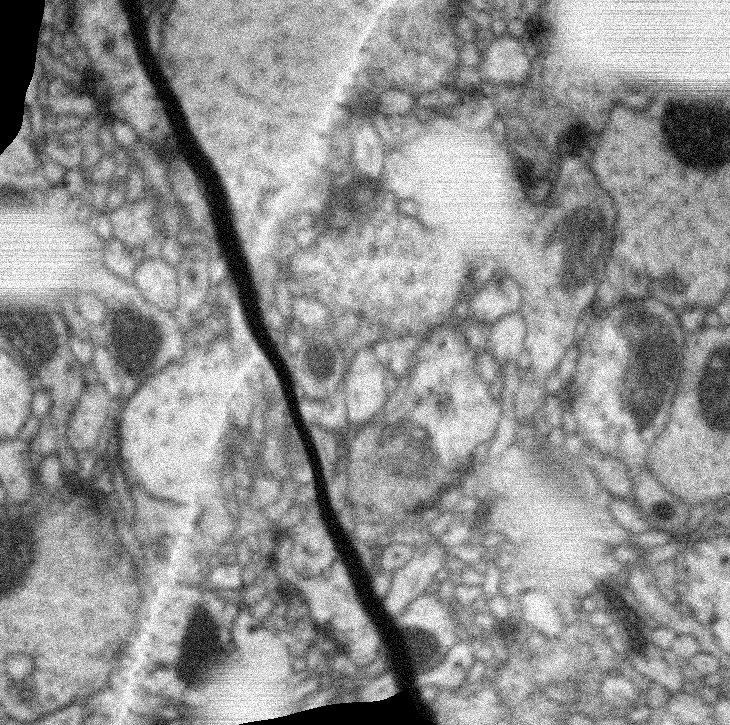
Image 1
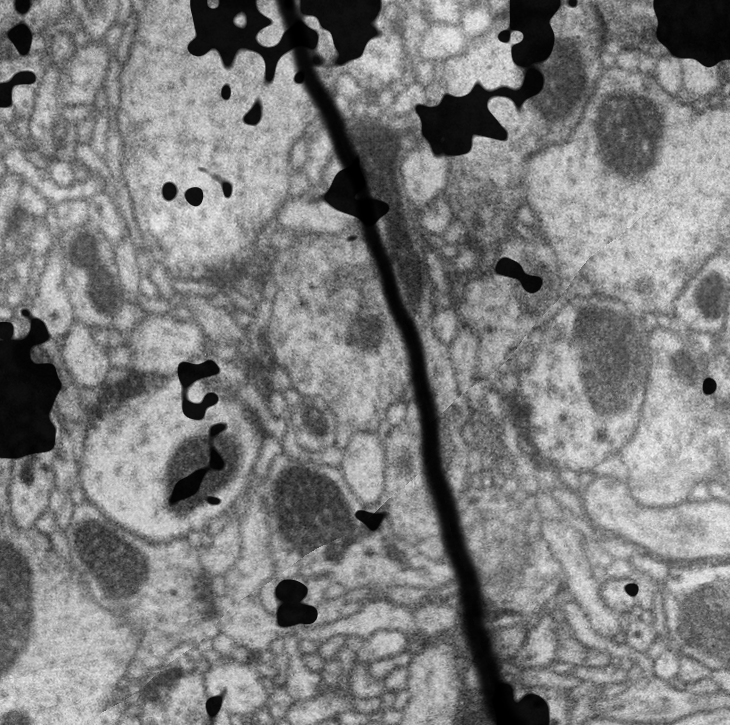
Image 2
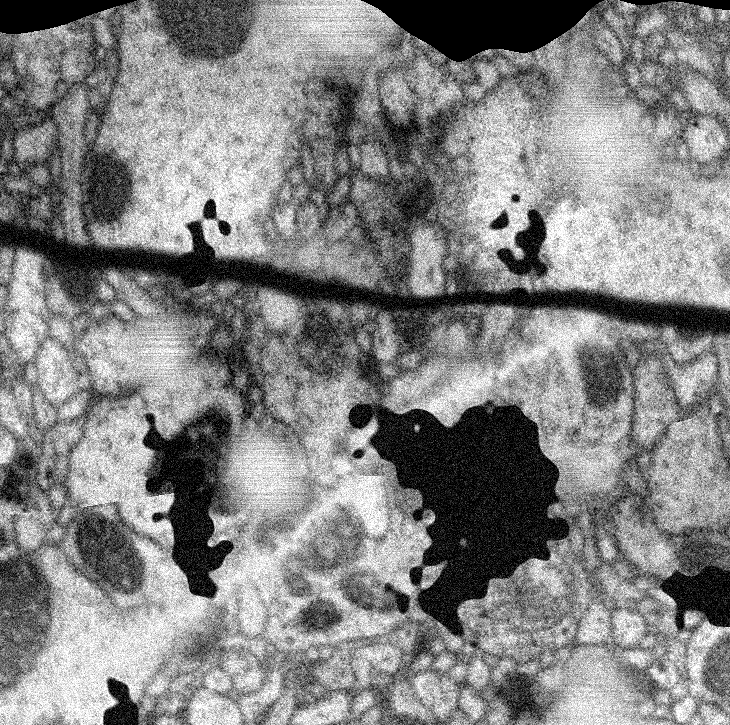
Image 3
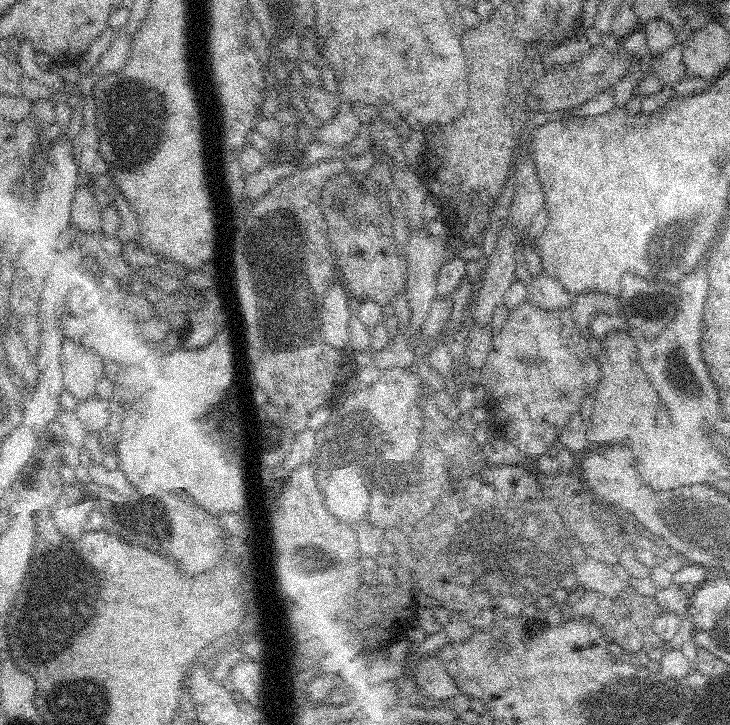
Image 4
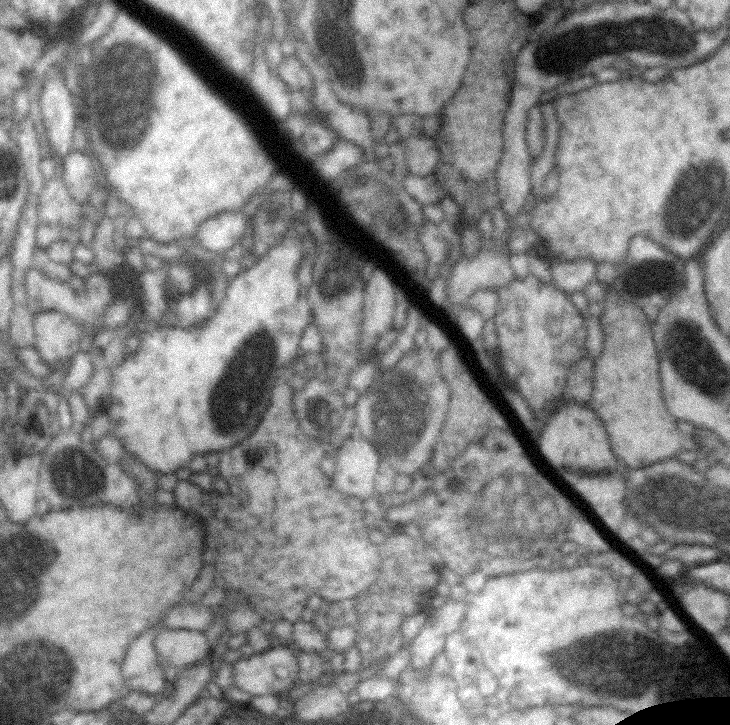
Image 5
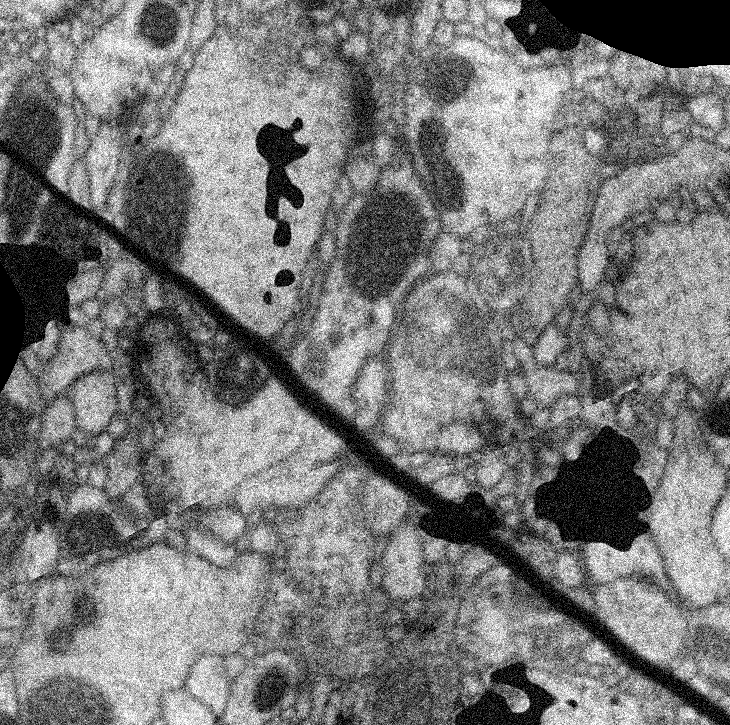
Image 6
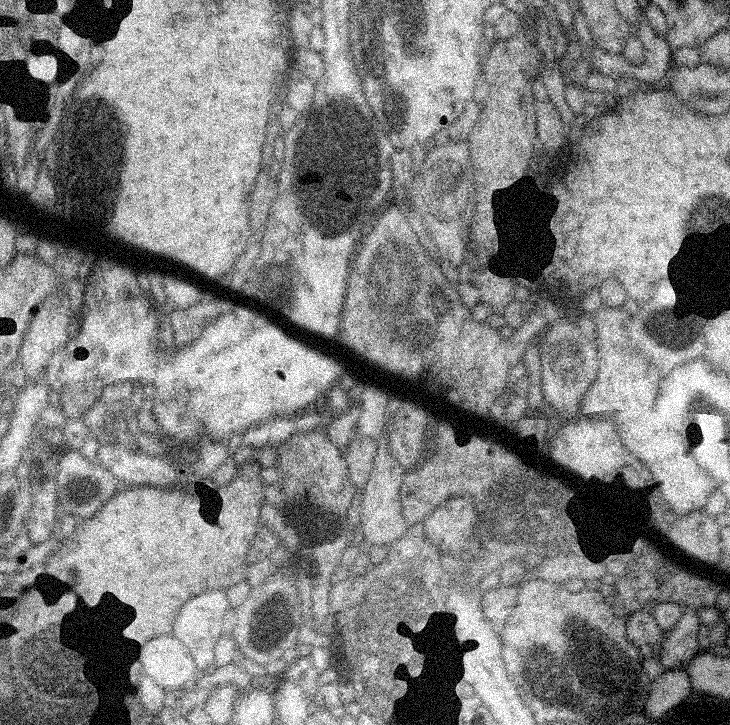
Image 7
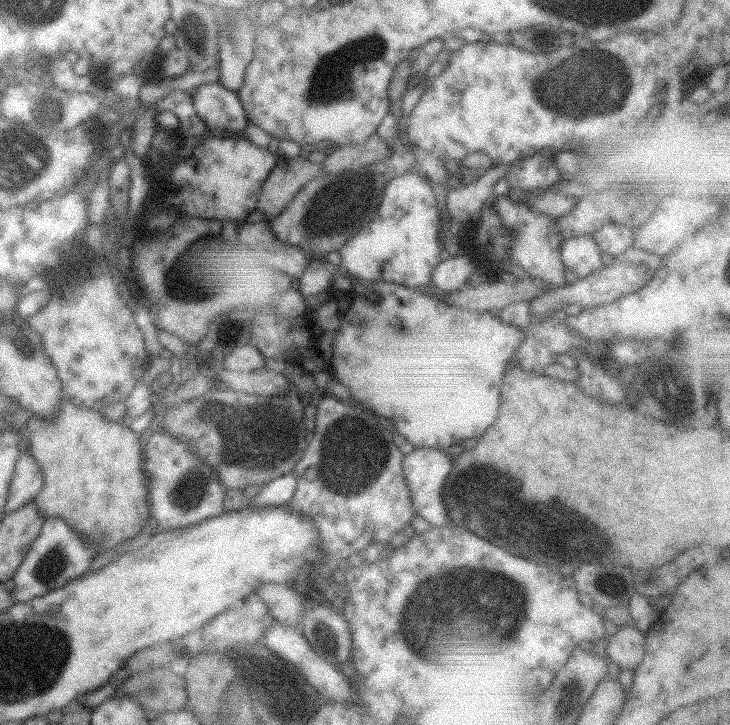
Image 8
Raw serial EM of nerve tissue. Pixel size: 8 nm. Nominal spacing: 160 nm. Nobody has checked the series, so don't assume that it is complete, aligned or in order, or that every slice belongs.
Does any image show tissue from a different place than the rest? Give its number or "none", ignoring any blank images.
8

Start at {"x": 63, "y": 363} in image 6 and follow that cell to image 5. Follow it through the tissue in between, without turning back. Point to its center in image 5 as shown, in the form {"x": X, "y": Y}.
{"x": 87, "y": 308}

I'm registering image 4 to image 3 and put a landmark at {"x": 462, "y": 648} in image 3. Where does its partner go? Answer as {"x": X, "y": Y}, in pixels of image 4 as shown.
{"x": 438, "y": 611}

